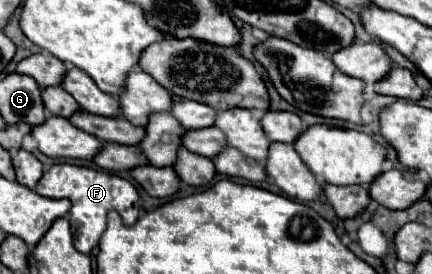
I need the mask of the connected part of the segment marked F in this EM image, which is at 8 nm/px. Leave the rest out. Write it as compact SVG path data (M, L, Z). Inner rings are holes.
M67 163L53 165L49 171L43 173L35 191L49 199L67 197L73 203L67 217L71 223L75 249L85 255L99 243L99 237L103 235L105 219L107 219L109 211L117 211L125 225L133 225L139 219L139 211L141 211L139 193L127 179L123 179L115 173L91 169L91 167L77 167L77 165L67 165Z

